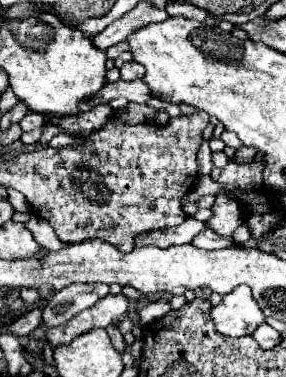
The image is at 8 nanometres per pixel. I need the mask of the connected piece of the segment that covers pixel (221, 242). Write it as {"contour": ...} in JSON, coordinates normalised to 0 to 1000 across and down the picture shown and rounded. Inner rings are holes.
{"contour":[[[713,607],[699,613],[678,634],[671,634],[671,650],[685,655],[706,655],[706,660],[790,660],[790,655],[846,655],[832,650],[811,629],[783,629],[783,623],[762,623],[755,613],[741,607]]]}

